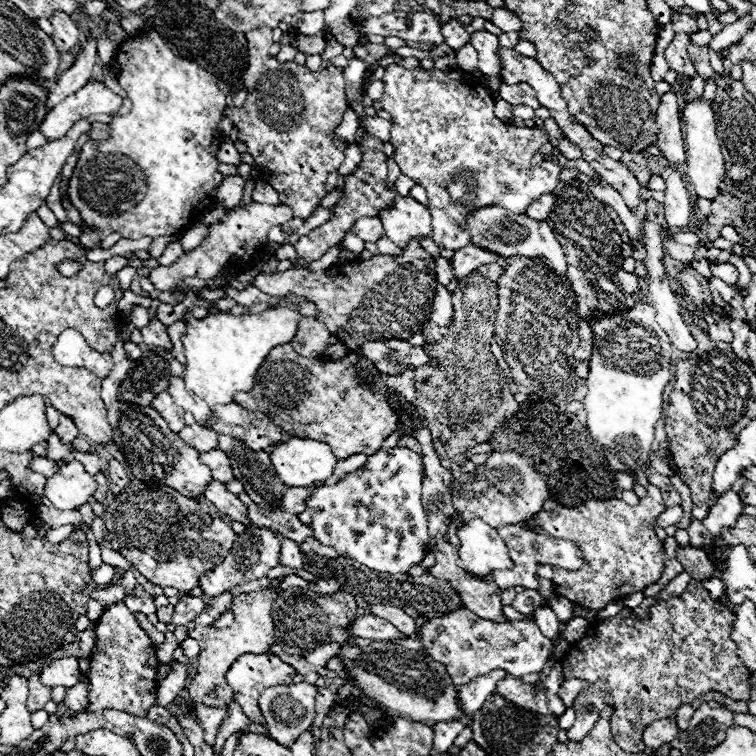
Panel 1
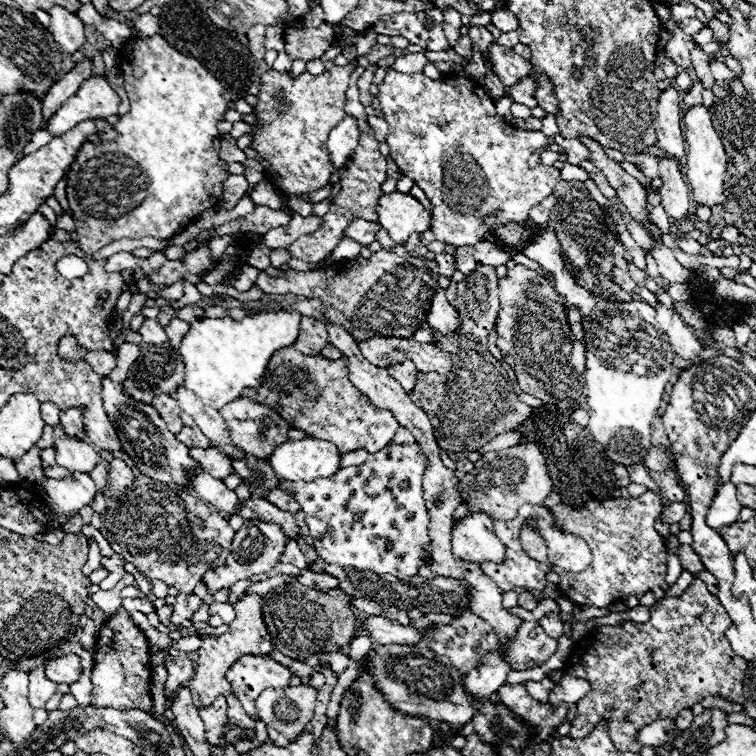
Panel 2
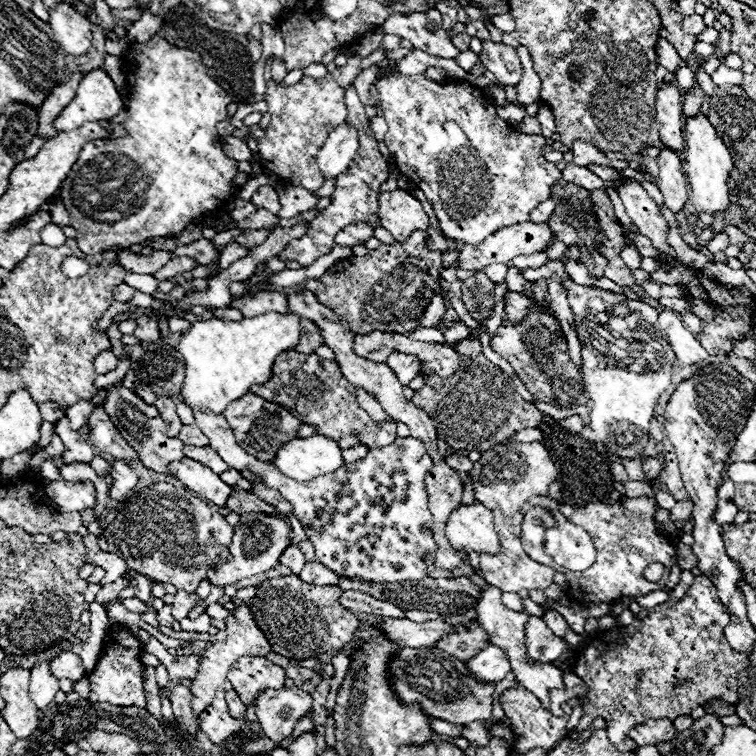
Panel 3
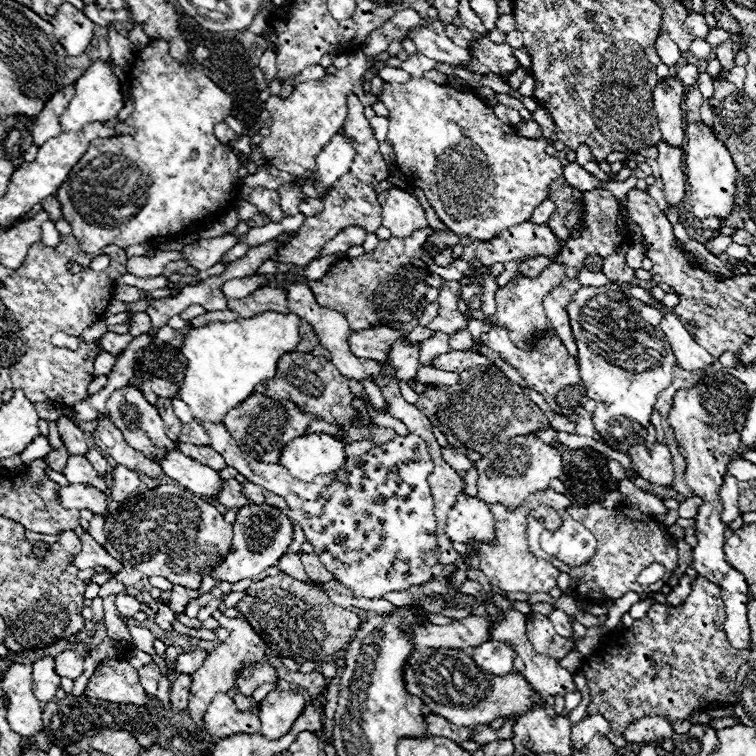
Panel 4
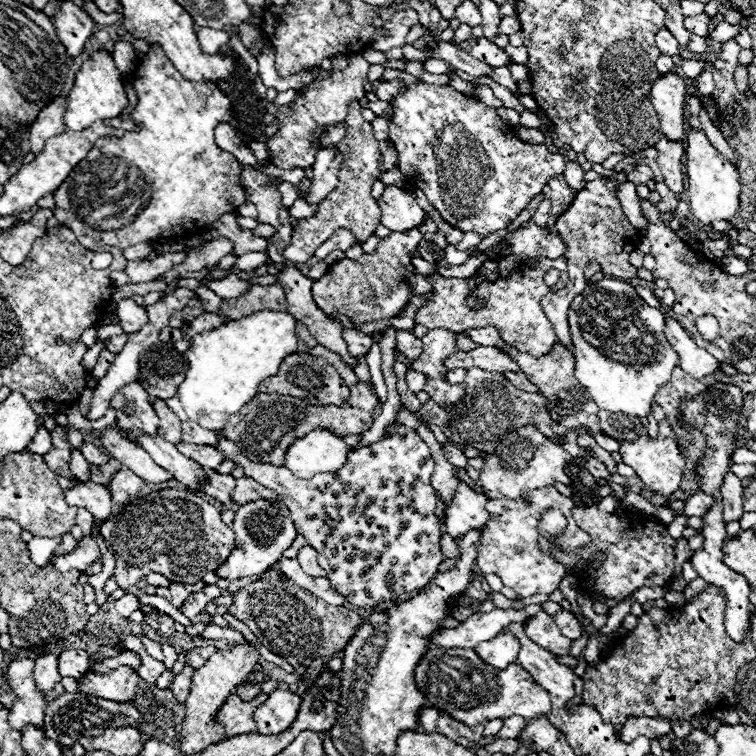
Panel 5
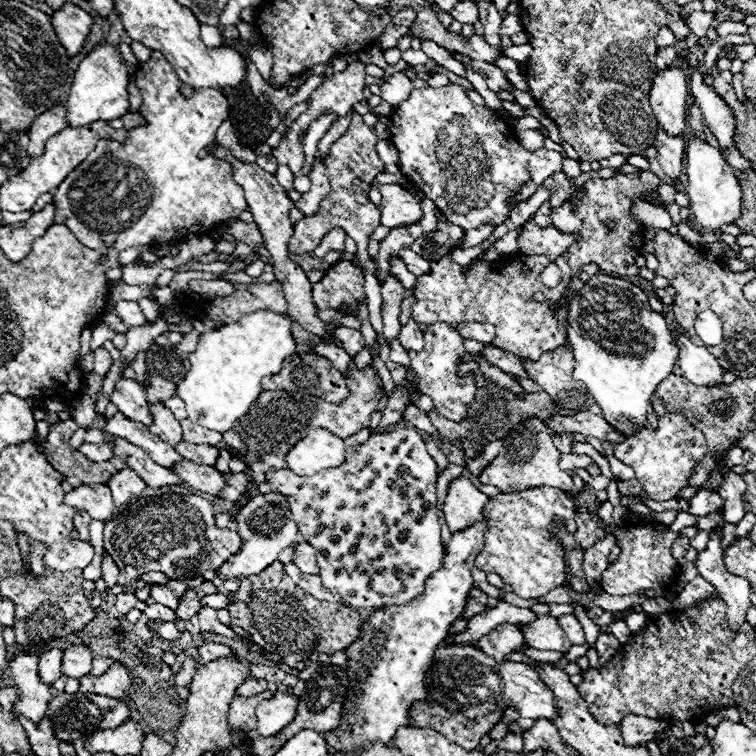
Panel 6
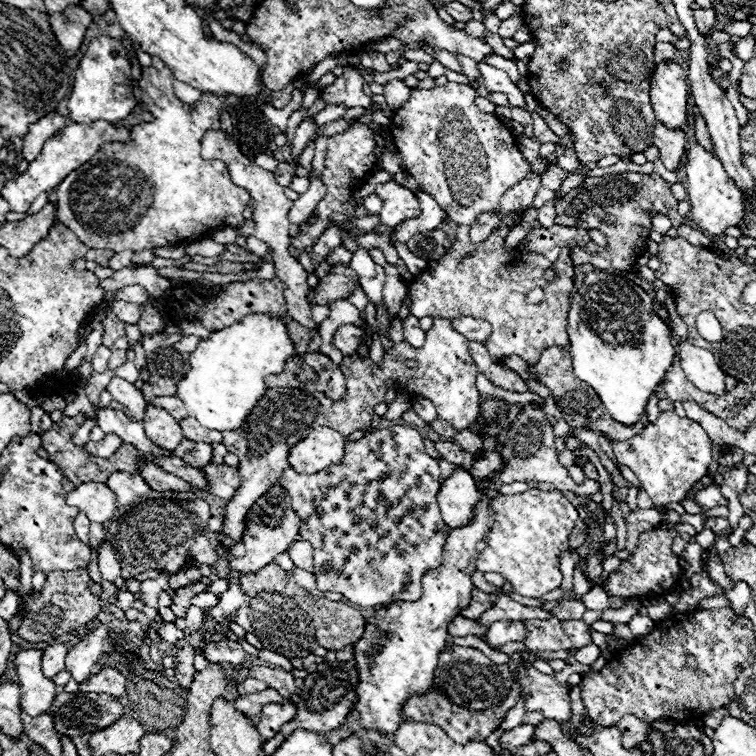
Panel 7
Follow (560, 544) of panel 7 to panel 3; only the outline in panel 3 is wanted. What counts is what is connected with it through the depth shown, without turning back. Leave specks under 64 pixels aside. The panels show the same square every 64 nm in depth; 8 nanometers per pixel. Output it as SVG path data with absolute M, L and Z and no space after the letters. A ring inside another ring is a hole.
M550 494L546 496L532 496L518 514L514 514L512 518L506 518L500 510L492 510L494 512L494 526L500 538L500 552L498 554L480 554L480 572L484 574L484 578L492 584L498 586L504 592L520 592L520 590L546 590L550 584L554 584L554 574L556 570L552 570L550 566L544 566L536 560L532 560L524 550L522 550L522 542L520 542L520 534L522 534L522 520L524 514L532 508L532 506L544 506L548 510L558 510L563 502L553 500Z

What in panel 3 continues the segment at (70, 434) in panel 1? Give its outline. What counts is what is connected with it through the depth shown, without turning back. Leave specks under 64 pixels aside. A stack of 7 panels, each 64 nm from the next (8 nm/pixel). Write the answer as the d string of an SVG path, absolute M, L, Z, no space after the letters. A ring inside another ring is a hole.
M106 390L96 392L92 400L82 400L70 408L66 408L66 418L70 420L70 426L74 430L80 430L84 424L88 424L88 418L96 406L102 406L106 400Z

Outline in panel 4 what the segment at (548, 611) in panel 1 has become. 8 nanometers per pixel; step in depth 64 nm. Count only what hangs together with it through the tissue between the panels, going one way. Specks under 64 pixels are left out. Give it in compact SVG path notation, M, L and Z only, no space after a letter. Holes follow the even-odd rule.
M554 610L554 612L548 614L548 618L550 618L550 622L554 624L554 630L556 630L560 636L564 636L564 638L572 638L572 636L574 636L572 618L570 618L566 612Z

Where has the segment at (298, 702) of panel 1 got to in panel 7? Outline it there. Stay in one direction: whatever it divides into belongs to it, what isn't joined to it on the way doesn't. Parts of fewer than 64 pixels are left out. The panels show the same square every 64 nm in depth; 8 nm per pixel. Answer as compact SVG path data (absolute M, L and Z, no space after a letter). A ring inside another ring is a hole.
M292 702L288 704L266 704L262 706L262 714L258 720L258 734L262 740L270 740L276 732L280 732L282 724L290 722L296 716L296 706Z

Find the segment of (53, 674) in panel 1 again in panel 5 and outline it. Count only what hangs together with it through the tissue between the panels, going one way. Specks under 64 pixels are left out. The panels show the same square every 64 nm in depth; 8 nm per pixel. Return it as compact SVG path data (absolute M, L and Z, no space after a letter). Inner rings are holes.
M68 648L60 654L58 670L62 676L70 676L70 678L78 680L88 672L88 666L90 666L90 656L84 650Z

